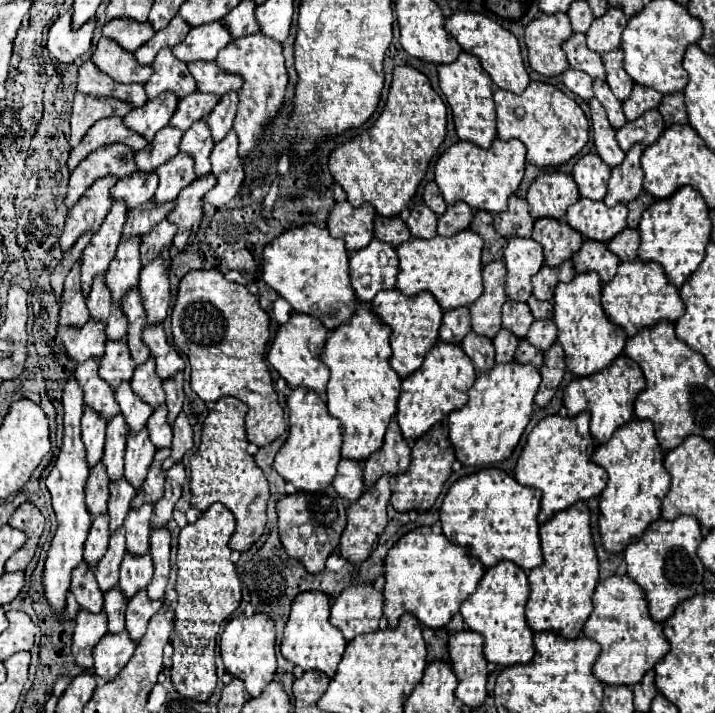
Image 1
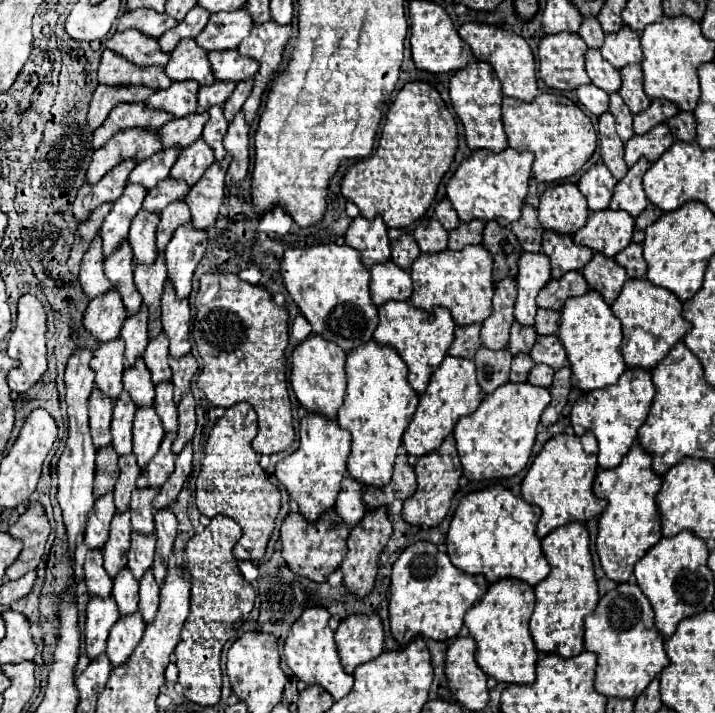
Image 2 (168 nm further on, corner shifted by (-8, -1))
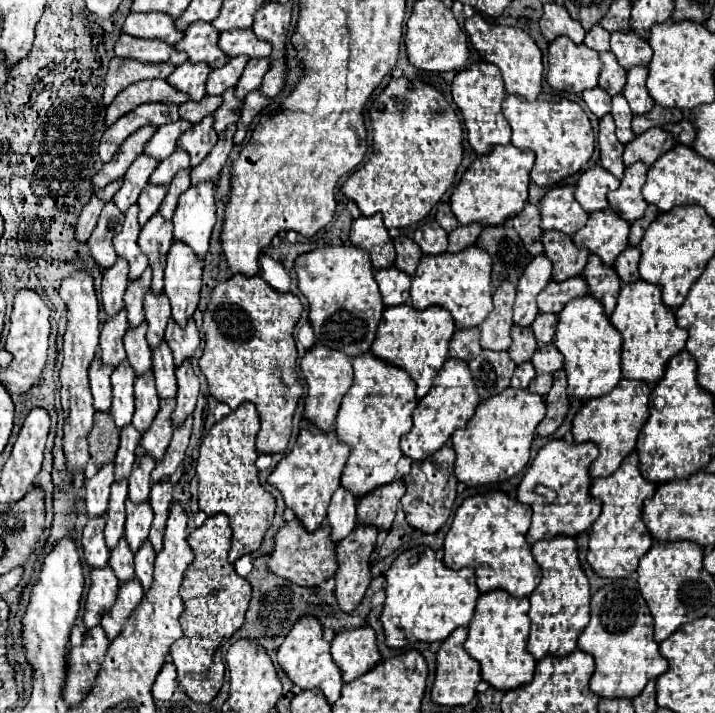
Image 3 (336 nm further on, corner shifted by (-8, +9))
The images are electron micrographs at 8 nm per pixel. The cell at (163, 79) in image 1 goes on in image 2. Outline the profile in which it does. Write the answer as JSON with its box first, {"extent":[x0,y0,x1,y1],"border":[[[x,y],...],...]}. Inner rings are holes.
{"extent":[166,38,216,86],"border":[[[184,38],[174,48],[170,62],[166,64],[166,74],[174,80],[196,80],[202,86],[216,82],[212,74],[212,64],[208,62],[208,52],[196,44],[194,38]]]}

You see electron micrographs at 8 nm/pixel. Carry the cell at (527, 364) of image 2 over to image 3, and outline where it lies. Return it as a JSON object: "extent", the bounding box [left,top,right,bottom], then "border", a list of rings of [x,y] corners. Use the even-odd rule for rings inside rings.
{"extent":[510,362,536,388],"border":[[[522,362],[522,364],[514,370],[514,376],[512,376],[510,386],[514,386],[514,388],[526,388],[534,376],[536,376],[534,366],[532,366],[530,362]]]}

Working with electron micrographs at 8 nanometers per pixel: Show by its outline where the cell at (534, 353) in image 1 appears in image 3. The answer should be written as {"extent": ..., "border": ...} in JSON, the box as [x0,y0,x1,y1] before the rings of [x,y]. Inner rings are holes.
{"extent":[528,374,552,396],"border":[[[542,374],[542,376],[536,376],[536,380],[532,380],[528,388],[532,388],[532,392],[540,396],[546,396],[550,386],[552,386],[552,374]]]}

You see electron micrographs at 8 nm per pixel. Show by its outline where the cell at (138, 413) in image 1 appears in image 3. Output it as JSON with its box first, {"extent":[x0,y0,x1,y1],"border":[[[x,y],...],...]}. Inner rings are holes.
{"extent":[124,324,152,376],"border":[[[146,324],[138,328],[130,328],[124,336],[124,348],[128,354],[128,362],[138,376],[144,376],[152,370],[152,350],[146,342]]]}

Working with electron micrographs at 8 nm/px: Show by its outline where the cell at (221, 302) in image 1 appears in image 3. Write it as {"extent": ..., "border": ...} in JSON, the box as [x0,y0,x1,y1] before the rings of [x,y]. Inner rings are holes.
{"extent":[200,274,302,454],"border":[[[234,274],[218,282],[204,310],[202,330],[206,346],[200,356],[200,370],[208,380],[210,394],[230,408],[240,406],[244,400],[256,406],[262,424],[256,436],[256,448],[264,454],[286,450],[292,432],[292,416],[302,396],[292,336],[300,312],[302,302],[298,296],[274,290],[258,274]]]}

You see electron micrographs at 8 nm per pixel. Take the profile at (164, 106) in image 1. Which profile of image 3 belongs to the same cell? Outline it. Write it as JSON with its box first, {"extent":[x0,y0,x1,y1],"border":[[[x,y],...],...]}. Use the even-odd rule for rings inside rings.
{"extent":[166,62,212,102],"border":[[[184,62],[182,66],[176,66],[176,70],[166,80],[176,90],[186,92],[190,96],[190,100],[198,102],[206,96],[206,78],[208,78],[210,70],[212,68],[206,64]]]}

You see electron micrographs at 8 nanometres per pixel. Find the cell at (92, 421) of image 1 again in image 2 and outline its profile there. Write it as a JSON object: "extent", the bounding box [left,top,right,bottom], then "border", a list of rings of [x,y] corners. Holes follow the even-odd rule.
{"extent":[90,388,114,448],"border":[[[94,388],[90,394],[90,430],[92,430],[92,440],[96,448],[104,448],[112,440],[110,436],[112,408],[114,408],[114,402],[110,400],[110,396]]]}

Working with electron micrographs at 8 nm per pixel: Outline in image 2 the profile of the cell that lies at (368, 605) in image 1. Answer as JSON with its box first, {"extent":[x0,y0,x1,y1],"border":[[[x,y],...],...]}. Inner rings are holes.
{"extent":[334,614,384,674],"border":[[[376,614],[350,616],[340,622],[334,632],[334,640],[340,652],[340,662],[348,674],[354,674],[356,666],[378,658],[384,650],[384,630]]]}

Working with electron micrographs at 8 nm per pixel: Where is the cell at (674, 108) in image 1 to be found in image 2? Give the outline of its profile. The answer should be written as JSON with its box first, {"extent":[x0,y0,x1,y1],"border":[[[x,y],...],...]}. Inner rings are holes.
{"extent":[666,112,696,142],"border":[[[680,112],[676,114],[672,120],[666,120],[670,132],[674,134],[676,140],[682,142],[694,142],[696,140],[696,122],[694,122],[694,114],[690,112]]]}

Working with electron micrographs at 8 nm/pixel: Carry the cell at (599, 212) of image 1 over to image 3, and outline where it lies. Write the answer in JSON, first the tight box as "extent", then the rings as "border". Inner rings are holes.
{"extent":[572,208,630,264],"border":[[[608,208],[602,212],[592,212],[588,224],[580,228],[572,240],[576,246],[598,254],[604,264],[614,264],[616,256],[628,246],[628,232],[630,224]]]}

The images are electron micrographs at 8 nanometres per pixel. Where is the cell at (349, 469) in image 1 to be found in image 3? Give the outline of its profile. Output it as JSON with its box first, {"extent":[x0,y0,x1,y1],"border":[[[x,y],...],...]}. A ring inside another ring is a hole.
{"extent":[328,486,356,542],"border":[[[340,486],[328,506],[328,524],[332,526],[332,540],[340,542],[356,528],[356,498]]]}

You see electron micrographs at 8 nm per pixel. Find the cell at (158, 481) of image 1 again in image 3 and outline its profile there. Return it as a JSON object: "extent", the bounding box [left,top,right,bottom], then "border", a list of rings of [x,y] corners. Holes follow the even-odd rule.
{"extent":[140,400,176,460],"border":[[[160,400],[160,412],[154,418],[150,430],[144,432],[144,436],[140,440],[142,450],[148,456],[152,456],[154,460],[164,458],[166,448],[170,444],[170,438],[172,438],[172,422],[170,422],[170,416],[172,416],[174,406],[176,406],[174,400]]]}

